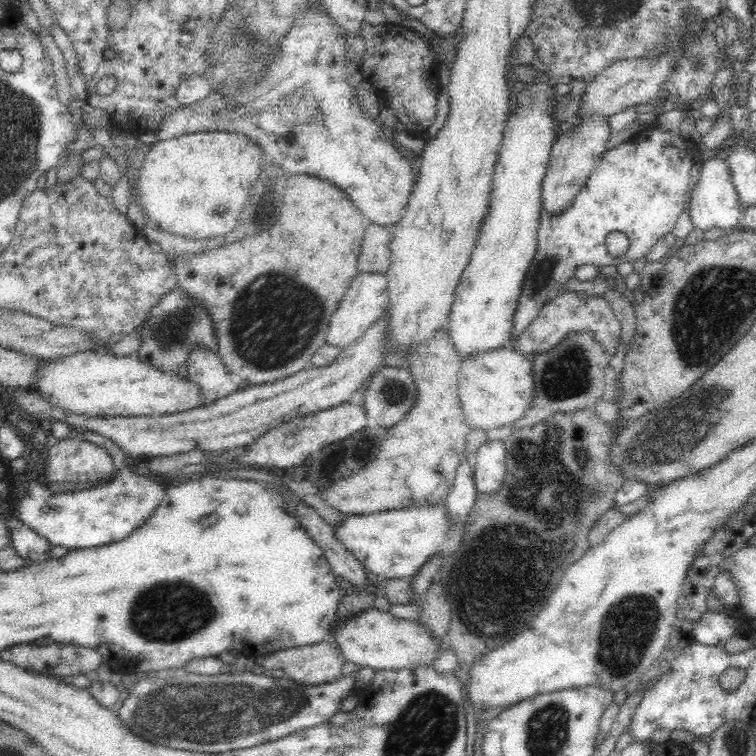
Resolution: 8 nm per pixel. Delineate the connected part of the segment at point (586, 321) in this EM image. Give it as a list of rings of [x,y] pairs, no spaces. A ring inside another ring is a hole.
[[[564,291],[557,296],[550,304],[547,304],[539,312],[534,323],[520,336],[517,345],[520,352],[536,355],[554,348],[566,334],[574,330],[591,330],[595,332],[598,342],[607,350],[609,355],[614,354],[618,346],[618,334],[621,334],[621,325],[612,313],[612,307],[604,297],[590,297]]]

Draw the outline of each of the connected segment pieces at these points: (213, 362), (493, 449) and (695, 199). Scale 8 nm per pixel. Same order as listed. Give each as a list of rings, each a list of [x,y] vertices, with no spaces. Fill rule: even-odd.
[[[194,349],[185,366],[189,380],[200,389],[204,406],[237,390],[238,380],[227,371],[221,356],[210,349]]]
[[[487,439],[469,456],[472,478],[478,494],[496,492],[507,471],[505,444],[499,439]]]
[[[718,153],[712,154],[707,161],[696,169],[696,184],[690,189],[687,214],[694,227],[705,232],[712,228],[721,228],[725,232],[740,227],[743,208],[738,193],[733,186],[728,163],[720,159]]]

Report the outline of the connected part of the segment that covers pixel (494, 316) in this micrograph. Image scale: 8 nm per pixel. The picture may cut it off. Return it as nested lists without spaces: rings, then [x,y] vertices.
[[[542,75],[540,80],[521,91],[516,116],[506,125],[495,166],[489,207],[449,312],[449,337],[461,358],[504,347],[510,336],[512,314],[522,280],[536,252],[542,211],[540,190],[557,128],[551,116],[554,109],[551,85]]]

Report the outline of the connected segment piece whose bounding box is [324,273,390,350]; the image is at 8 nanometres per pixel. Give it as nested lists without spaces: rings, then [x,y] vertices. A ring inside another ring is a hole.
[[[384,273],[356,275],[335,308],[326,330],[325,344],[338,347],[340,350],[345,349],[349,344],[358,340],[358,337],[361,337],[374,322],[383,318],[390,302],[387,284],[388,281]]]

